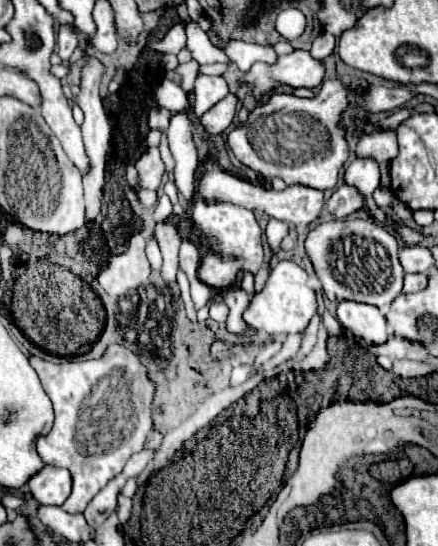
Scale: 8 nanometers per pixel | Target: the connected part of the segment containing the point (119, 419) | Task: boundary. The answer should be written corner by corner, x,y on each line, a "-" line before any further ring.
108,346
108,350
104,352
104,356
100,360
78,360
78,358
68,358
62,360
60,364
54,362
44,362
36,356
30,358
32,368
36,370
36,374
40,376
40,382
46,390
46,394
50,396
52,404
54,404
54,412
56,412
56,420
54,426
50,430
50,434
40,436
36,446
38,446
38,454
46,464
52,466
62,466
68,468
72,472
72,480
74,480
74,488
70,498
64,502
64,510
70,514
78,514
84,512
88,502
116,476
122,472
126,460
134,454
140,452
144,448
146,442
146,434
152,428
152,420
150,420
150,402
154,396
154,382
148,378
146,368
140,364
138,356
134,352
130,352
124,346

